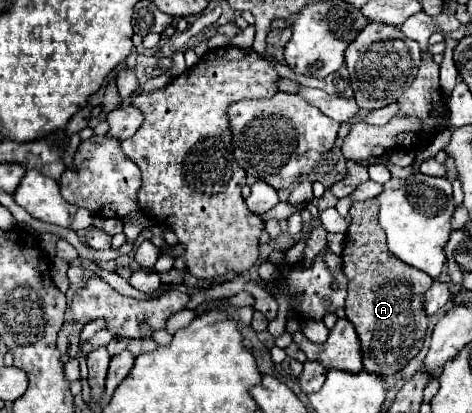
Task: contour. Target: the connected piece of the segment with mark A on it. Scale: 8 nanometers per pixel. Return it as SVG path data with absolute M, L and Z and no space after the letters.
M375 198L353 202L349 208L351 226L345 234L343 250L343 266L349 280L345 314L359 336L363 370L369 374L391 376L405 368L405 364L423 348L427 330L423 292L431 288L433 280L429 274L419 272L389 254L385 234L379 224L375 224L375 210Z

